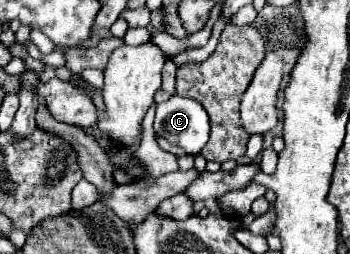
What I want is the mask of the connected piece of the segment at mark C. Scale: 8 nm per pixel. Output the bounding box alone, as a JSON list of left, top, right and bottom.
[154,94,210,156]

